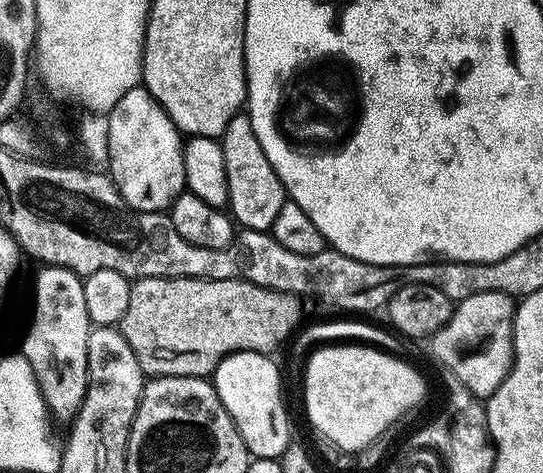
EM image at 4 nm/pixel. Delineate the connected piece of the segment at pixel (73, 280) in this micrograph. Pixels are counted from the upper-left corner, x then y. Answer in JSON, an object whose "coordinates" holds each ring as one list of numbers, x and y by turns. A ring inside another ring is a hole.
{"coordinates":[[53,264,37,269,36,277,32,280,32,317,28,320,28,329,24,332,19,351,34,370,34,378,42,390,49,413,57,421,68,422,78,414,86,394,86,346,94,325,90,314,86,314,84,281,80,275]]}

